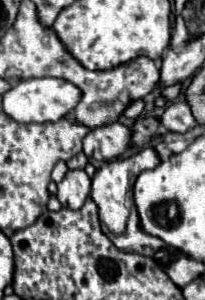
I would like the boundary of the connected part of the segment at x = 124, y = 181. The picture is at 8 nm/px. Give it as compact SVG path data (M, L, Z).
M149 147L149 149L143 149L127 159L115 159L115 161L109 161L105 163L103 167L97 169L95 177L93 177L93 185L91 185L91 199L97 203L99 207L99 219L101 219L101 225L103 225L103 231L107 233L107 237L115 243L115 247L119 247L121 251L133 251L133 253L141 253L141 255L147 255L147 257L153 257L153 253L157 251L157 239L155 239L155 245L153 245L153 237L149 239L135 239L133 235L127 233L127 222L130 216L130 209L133 204L132 187L137 179L137 175L145 169L153 169L155 165L159 163L159 157L157 153Z

